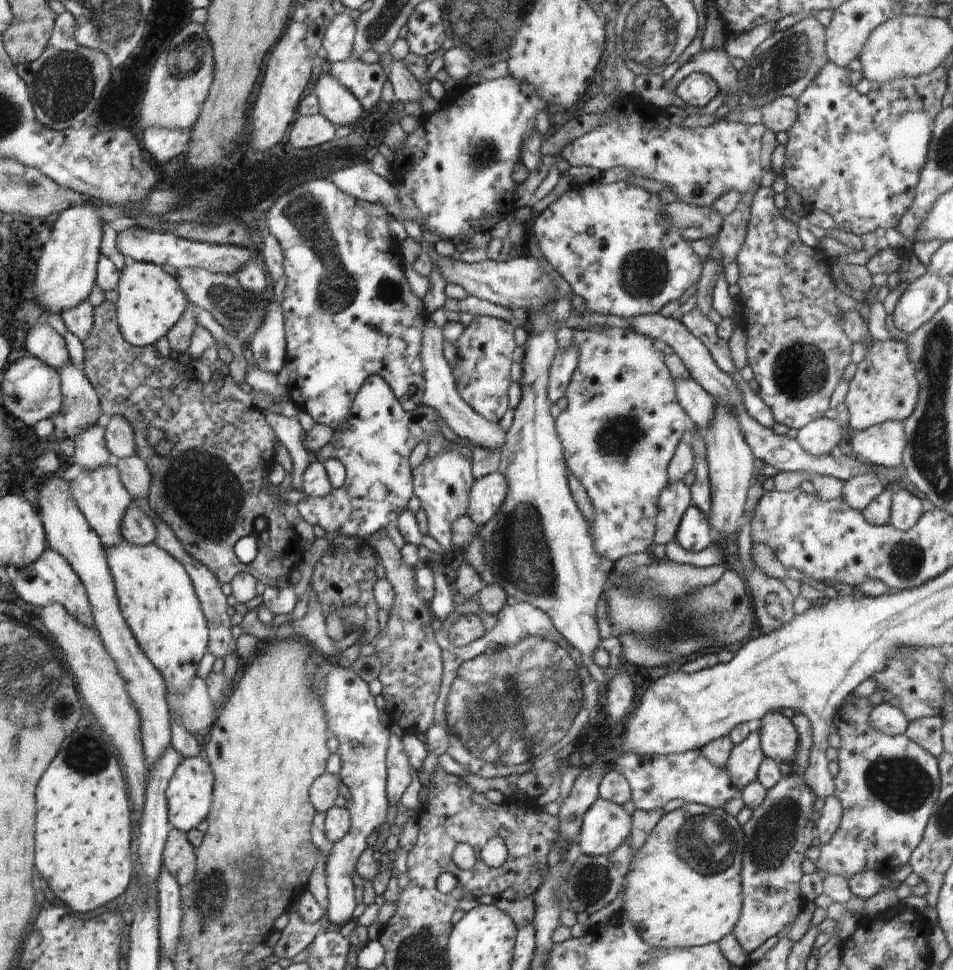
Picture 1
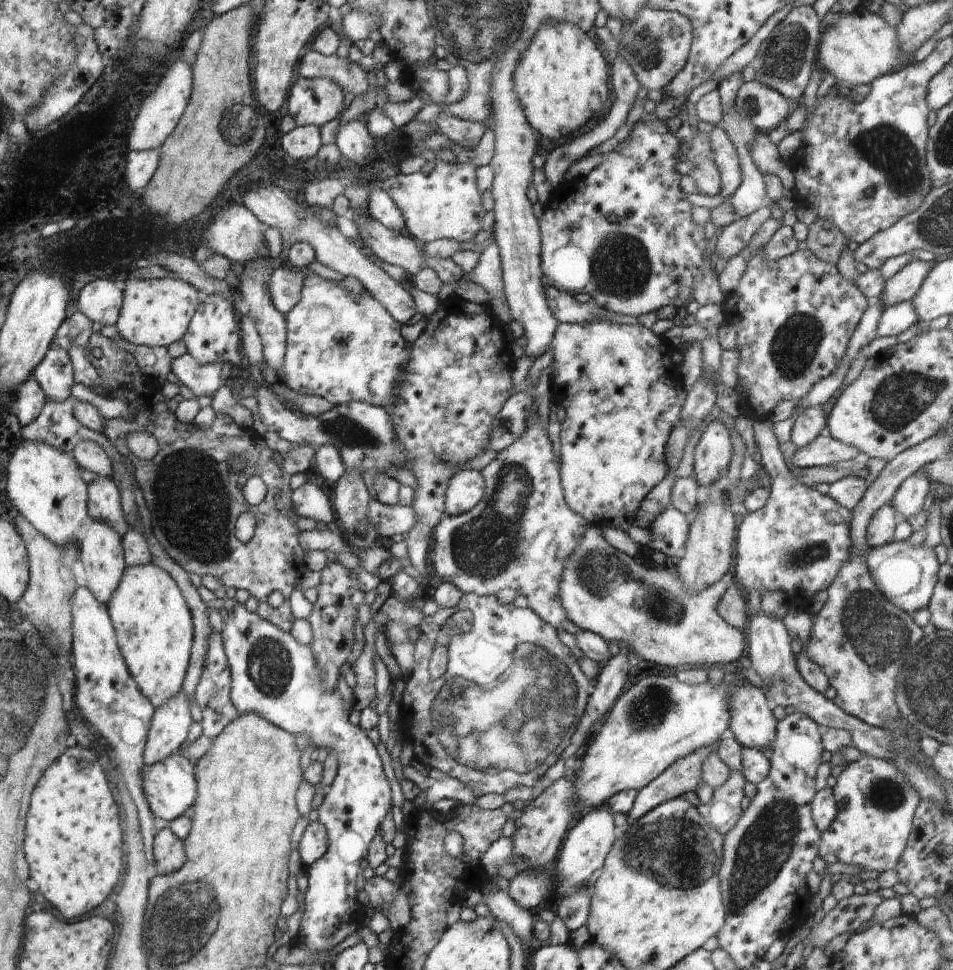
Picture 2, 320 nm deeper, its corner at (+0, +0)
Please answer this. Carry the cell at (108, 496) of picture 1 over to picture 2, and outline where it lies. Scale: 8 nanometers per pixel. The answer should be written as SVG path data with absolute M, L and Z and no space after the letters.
M88 520L83 529L83 538L80 540L79 554L84 565L86 587L102 604L112 598L118 583L123 575L123 570L127 567L122 541L119 534L104 521Z

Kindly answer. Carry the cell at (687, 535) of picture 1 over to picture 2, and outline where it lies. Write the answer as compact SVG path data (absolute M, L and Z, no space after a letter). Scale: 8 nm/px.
M668 506L652 521L650 532L651 541L648 545L653 550L677 559L684 552L689 533L687 515Z

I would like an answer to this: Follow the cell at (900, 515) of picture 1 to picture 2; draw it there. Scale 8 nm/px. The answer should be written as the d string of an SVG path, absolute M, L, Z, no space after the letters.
M916 471L898 487L891 504L900 519L907 520L910 515L922 510L924 499L930 490L929 481L926 473Z

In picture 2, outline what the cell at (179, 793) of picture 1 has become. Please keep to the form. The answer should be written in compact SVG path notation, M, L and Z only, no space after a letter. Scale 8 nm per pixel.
M176 752L175 755L167 756L159 763L146 765L142 772L143 791L152 811L153 816L162 820L174 820L198 798L198 781L195 780L194 766L190 760L184 758L184 753Z

